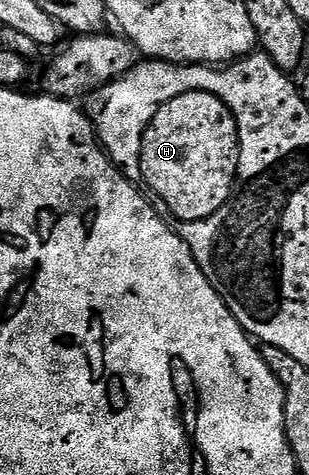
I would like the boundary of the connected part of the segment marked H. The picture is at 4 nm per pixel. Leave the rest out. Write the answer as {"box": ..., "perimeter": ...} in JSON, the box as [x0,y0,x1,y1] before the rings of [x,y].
{"box":[141,92,239,222],"perimeter":[[[185,92],[184,95],[177,96],[176,99],[169,100],[168,103],[161,105],[159,111],[153,116],[152,123],[145,129],[141,137],[141,175],[143,184],[148,185],[149,189],[165,205],[167,212],[177,221],[199,222],[206,219],[216,211],[225,208],[229,204],[229,197],[234,185],[236,186],[239,167],[239,135],[238,124],[235,121],[234,113],[220,98],[208,92]]]}

